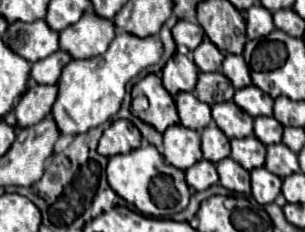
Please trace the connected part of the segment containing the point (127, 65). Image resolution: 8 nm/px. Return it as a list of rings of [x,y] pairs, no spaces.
[[[118,30],[108,50],[100,56],[86,60],[70,60],[64,66],[58,80],[58,98],[52,108],[52,116],[62,134],[88,132],[94,126],[112,118],[124,100],[126,82],[138,76],[144,68],[158,64],[162,58],[162,42],[158,36],[134,36],[126,30]]]

